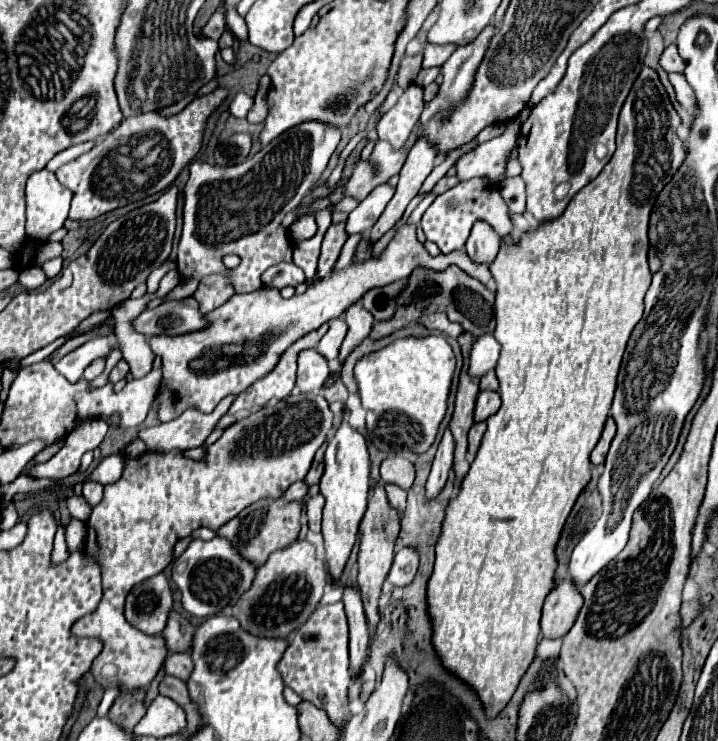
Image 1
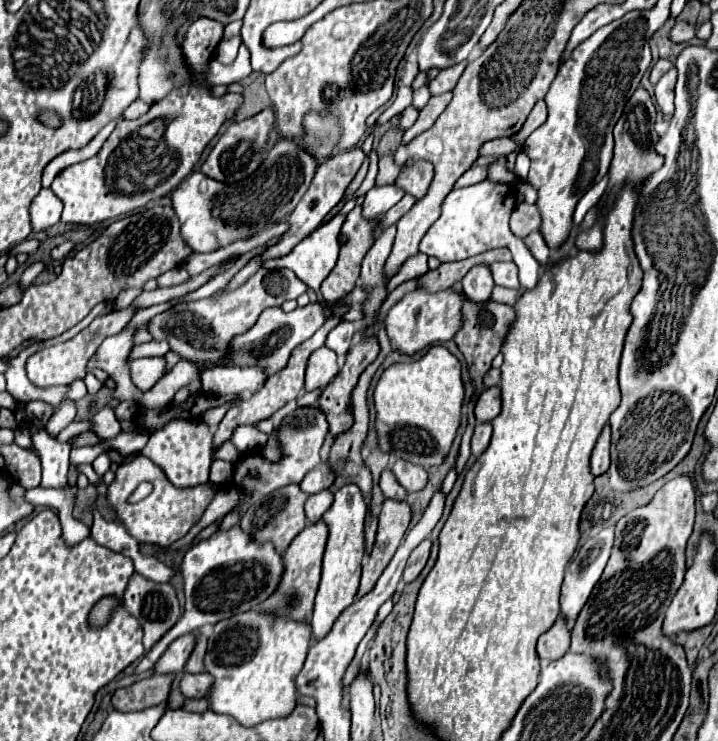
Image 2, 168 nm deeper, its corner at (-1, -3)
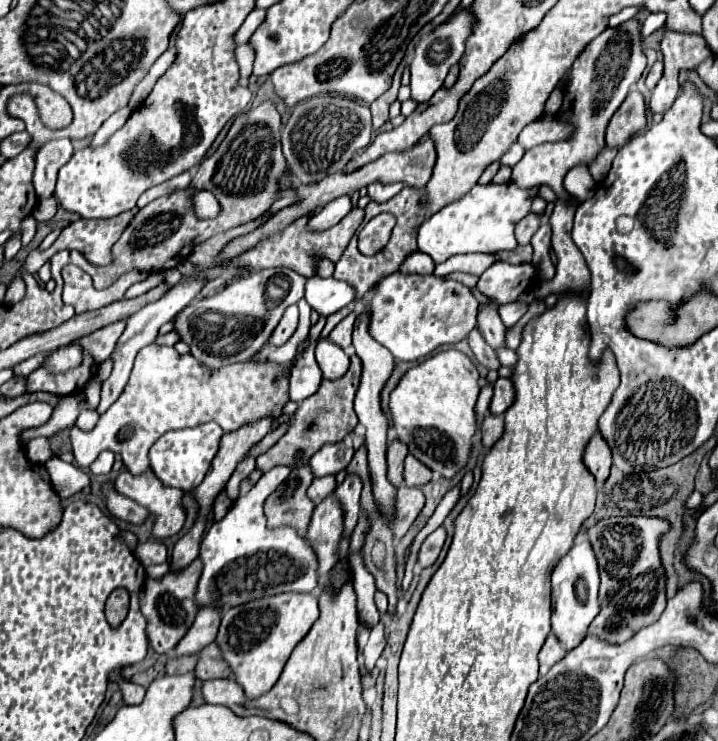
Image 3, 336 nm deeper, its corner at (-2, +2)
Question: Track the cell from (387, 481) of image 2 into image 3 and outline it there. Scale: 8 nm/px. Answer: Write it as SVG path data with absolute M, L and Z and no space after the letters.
M395 440L389 450L387 450L387 466L389 466L389 480L393 482L393 486L399 486L403 482L403 460L407 456L407 446L399 440Z

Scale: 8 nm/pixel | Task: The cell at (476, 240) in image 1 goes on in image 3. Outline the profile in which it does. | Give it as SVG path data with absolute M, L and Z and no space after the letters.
M491 302L489 306L479 308L477 328L493 350L499 350L505 346L505 326L497 314L497 304Z

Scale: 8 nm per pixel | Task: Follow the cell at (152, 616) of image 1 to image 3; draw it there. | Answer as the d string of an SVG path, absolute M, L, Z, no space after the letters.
M197 558L189 568L185 568L179 574L167 574L161 580L147 580L143 594L141 594L141 612L147 618L147 638L149 644L155 648L157 654L171 652L179 640L187 634L191 628L195 614L199 610L199 604L195 600L197 582L201 576L201 560Z

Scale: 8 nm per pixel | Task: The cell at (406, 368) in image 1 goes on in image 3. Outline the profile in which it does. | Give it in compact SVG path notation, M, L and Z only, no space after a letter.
M457 350L437 352L419 366L405 372L391 392L391 414L397 438L409 446L409 452L443 478L453 478L465 470L473 434L477 432L475 402L479 396L479 372L473 362Z

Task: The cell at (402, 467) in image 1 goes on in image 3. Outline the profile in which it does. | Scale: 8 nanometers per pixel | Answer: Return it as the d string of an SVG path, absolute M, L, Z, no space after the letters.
M407 456L405 458L405 472L403 472L403 478L405 478L405 484L407 486L423 486L431 480L431 470L419 462L415 456Z

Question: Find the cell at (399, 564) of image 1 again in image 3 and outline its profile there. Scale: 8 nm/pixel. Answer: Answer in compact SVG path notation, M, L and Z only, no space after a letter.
M443 526L437 528L433 534L427 536L427 540L423 542L421 552L419 552L419 564L421 564L421 568L431 566L439 558L445 540L447 540L447 530Z

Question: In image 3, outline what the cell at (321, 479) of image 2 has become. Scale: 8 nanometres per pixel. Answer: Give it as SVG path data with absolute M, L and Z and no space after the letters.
M335 442L335 444L325 444L313 458L309 460L309 466L313 468L315 476L327 476L327 474L337 474L343 468L349 466L353 458L353 448L345 446L345 442Z

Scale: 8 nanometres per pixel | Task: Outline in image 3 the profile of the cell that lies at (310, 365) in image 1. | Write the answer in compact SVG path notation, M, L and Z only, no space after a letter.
M329 338L317 342L315 358L323 372L323 378L329 378L329 380L341 378L349 368L349 356L343 352L343 348L339 348Z

